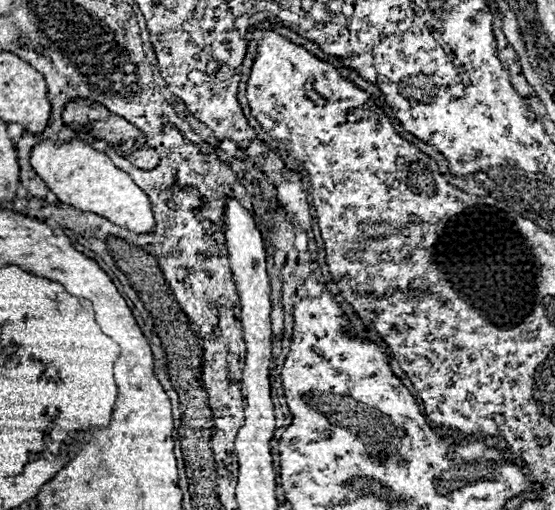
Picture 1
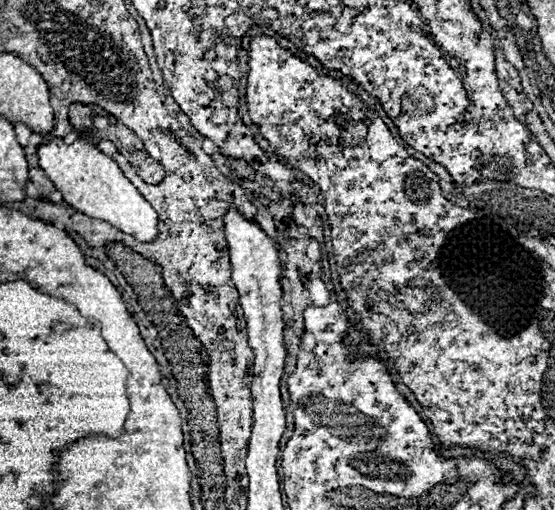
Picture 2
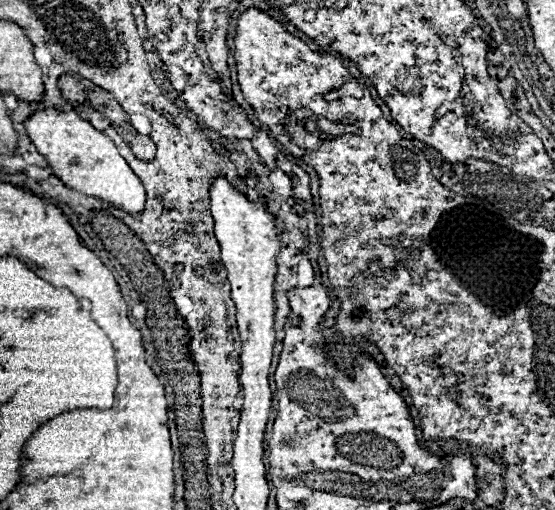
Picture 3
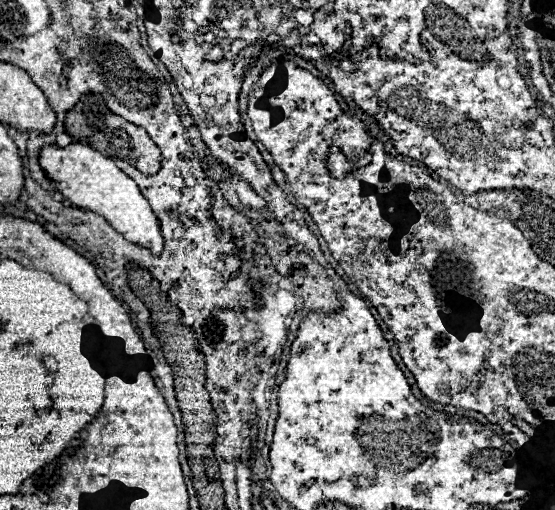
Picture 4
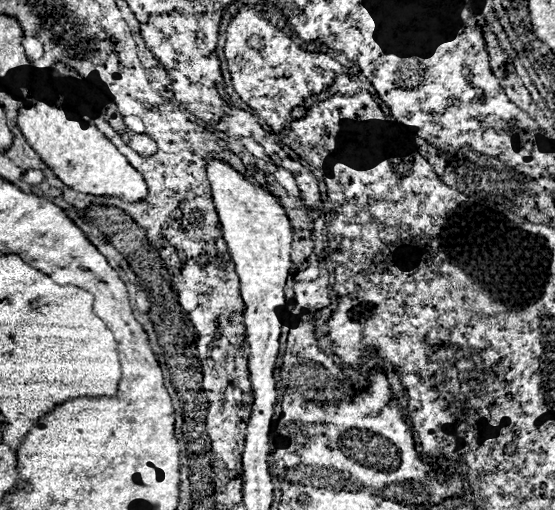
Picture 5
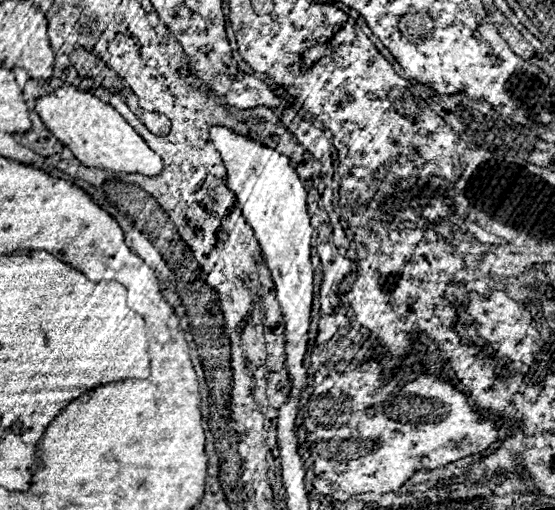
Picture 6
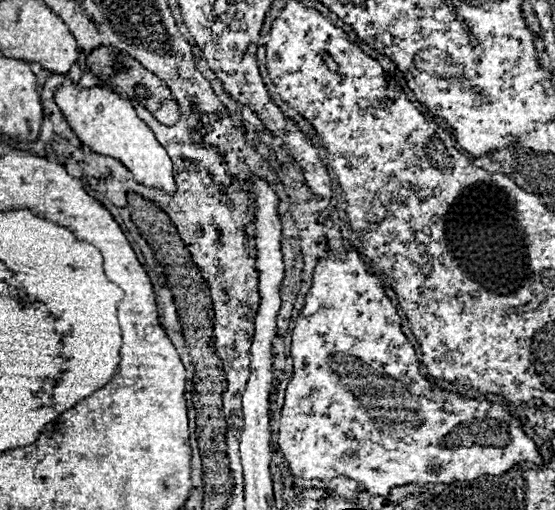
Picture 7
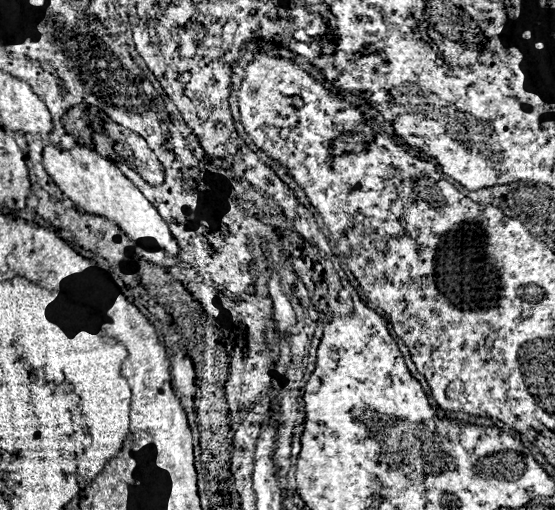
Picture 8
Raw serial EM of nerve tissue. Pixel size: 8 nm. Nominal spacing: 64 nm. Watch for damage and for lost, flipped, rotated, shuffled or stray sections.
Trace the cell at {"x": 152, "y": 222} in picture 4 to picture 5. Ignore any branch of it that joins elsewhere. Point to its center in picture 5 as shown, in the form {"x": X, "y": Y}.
{"x": 78, "y": 154}

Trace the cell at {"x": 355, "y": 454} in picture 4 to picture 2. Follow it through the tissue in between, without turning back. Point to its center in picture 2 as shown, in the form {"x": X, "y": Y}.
{"x": 361, "y": 468}

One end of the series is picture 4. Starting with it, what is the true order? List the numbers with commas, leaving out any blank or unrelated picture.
4, 8, 7, 1, 2, 3, 5, 6

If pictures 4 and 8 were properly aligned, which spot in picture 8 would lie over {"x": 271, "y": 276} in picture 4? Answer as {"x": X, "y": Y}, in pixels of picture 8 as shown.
{"x": 292, "y": 284}

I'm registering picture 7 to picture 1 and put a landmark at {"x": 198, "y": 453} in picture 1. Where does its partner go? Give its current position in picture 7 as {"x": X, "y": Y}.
{"x": 207, "y": 405}

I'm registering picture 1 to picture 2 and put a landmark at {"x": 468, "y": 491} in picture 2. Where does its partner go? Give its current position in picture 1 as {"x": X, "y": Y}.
{"x": 464, "y": 484}

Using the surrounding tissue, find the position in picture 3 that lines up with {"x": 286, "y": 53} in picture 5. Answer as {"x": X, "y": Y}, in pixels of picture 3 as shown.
{"x": 292, "y": 45}

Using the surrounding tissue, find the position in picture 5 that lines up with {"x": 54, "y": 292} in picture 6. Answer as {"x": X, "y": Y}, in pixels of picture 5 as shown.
{"x": 20, "y": 294}

